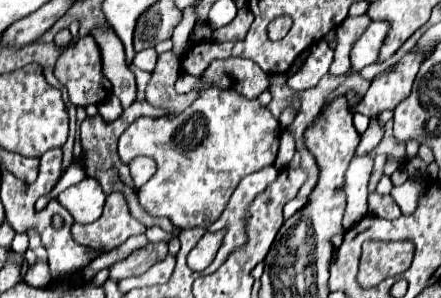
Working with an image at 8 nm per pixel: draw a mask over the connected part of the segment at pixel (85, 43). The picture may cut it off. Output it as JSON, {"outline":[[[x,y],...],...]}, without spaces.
{"outline":[[[83,36],[73,46],[63,50],[63,54],[55,64],[55,76],[63,86],[67,86],[69,100],[75,106],[99,104],[101,100],[105,100],[105,96],[113,92],[113,86],[109,84],[109,80],[105,80],[105,74],[101,68],[101,50],[97,48],[97,42],[93,40],[93,36]]]}

